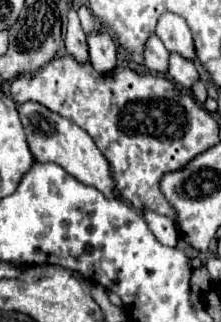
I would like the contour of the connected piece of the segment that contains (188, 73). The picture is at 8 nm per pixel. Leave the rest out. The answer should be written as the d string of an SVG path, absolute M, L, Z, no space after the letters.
M171 52L171 56L169 56L169 76L177 82L177 84L181 84L183 88L191 88L191 84L197 80L197 70L195 70L195 66L193 66L193 62L191 60L185 60L181 54L177 54L177 52Z

